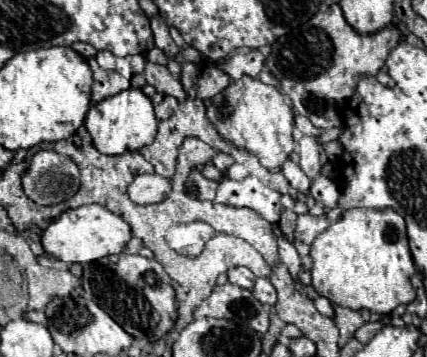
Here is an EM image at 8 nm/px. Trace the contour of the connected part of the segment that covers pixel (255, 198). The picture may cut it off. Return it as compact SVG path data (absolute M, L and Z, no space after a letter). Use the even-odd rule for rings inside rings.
M226 177L220 179L216 201L234 207L250 207L270 223L278 223L282 211L280 193L262 185L254 177L246 177L242 181L232 181Z

